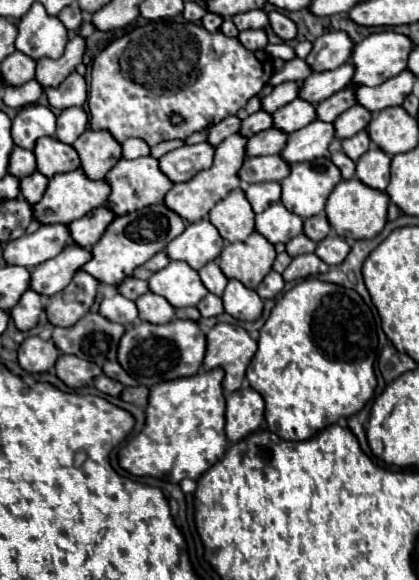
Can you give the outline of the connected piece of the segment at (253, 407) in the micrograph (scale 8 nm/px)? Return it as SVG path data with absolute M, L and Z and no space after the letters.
M247 382L227 394L227 422L225 432L229 442L243 440L249 432L255 432L263 424L263 398Z

